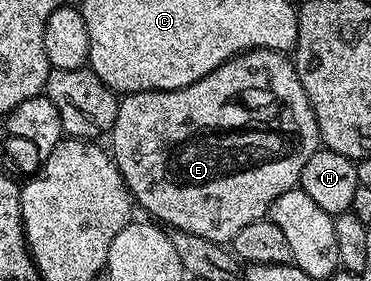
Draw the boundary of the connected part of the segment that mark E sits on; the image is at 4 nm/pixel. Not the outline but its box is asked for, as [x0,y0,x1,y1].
[108,48,320,246]

